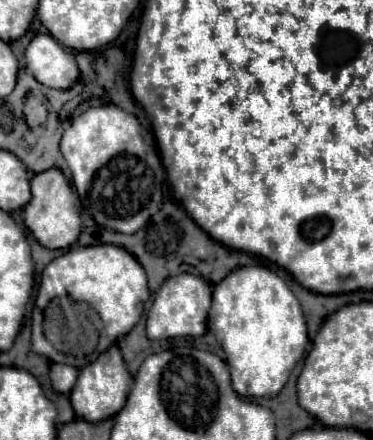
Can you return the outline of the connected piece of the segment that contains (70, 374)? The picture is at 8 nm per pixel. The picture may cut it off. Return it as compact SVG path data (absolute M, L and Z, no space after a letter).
M51 364L49 378L51 378L51 384L55 386L57 392L69 394L75 380L77 380L77 368L71 368L67 364Z

